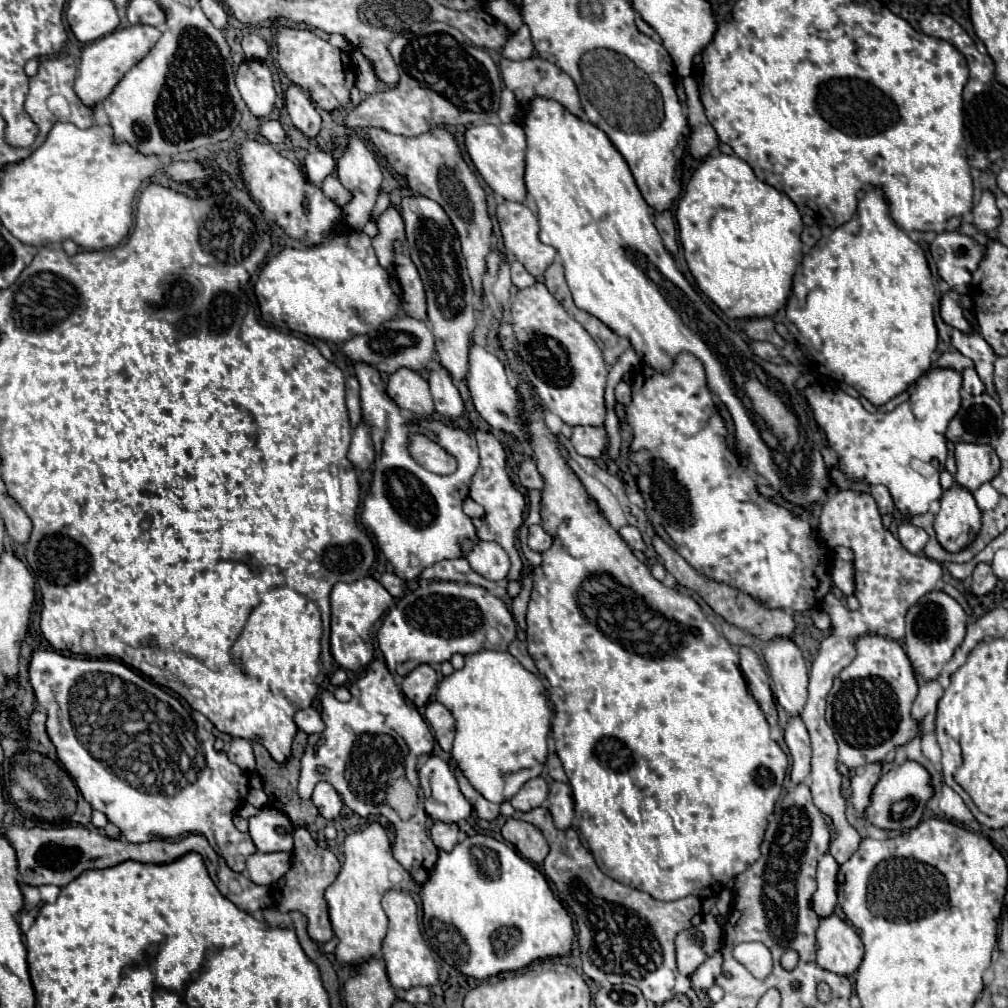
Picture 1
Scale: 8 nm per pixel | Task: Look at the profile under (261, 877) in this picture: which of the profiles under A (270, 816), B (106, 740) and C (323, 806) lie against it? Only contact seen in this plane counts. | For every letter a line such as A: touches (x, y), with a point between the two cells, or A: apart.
A: touches (273, 852)
B: touches (247, 858)
C: apart

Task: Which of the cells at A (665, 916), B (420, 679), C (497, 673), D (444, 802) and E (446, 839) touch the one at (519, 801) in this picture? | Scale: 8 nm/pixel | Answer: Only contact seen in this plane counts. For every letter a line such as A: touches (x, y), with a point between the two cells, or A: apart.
A: touches (531, 809)
B: apart
C: touches (523, 785)
D: apart
E: apart

